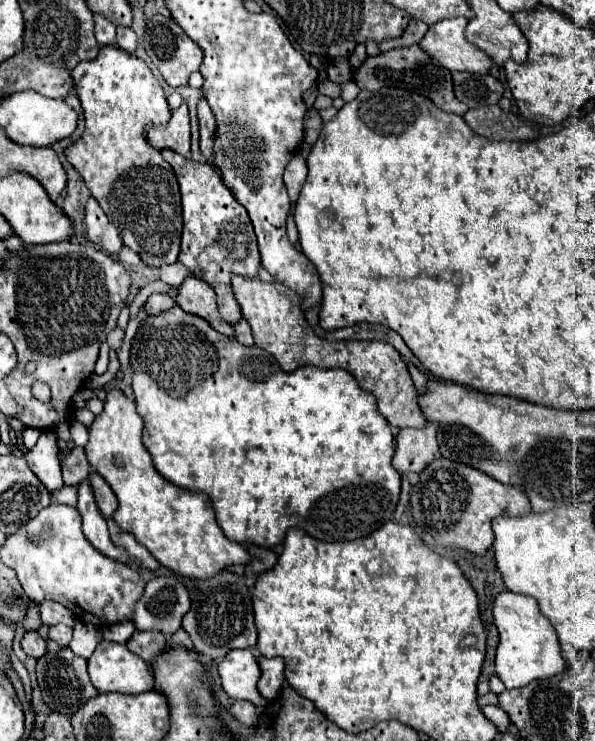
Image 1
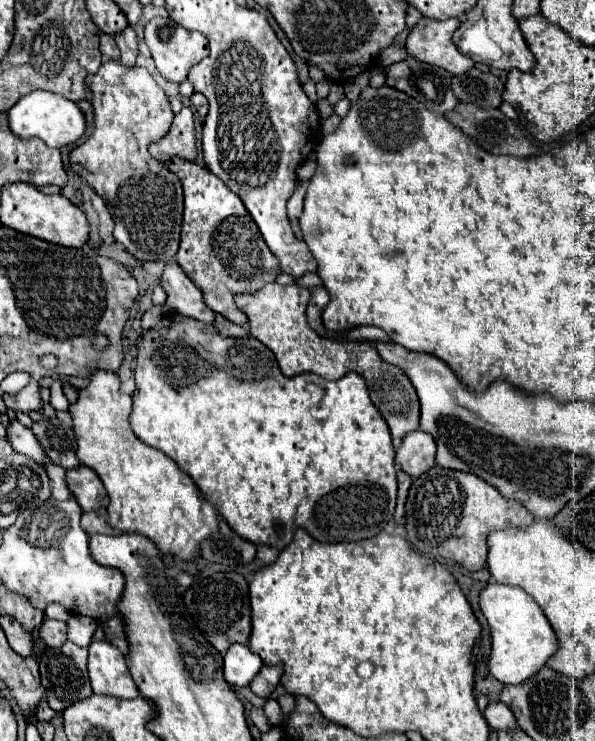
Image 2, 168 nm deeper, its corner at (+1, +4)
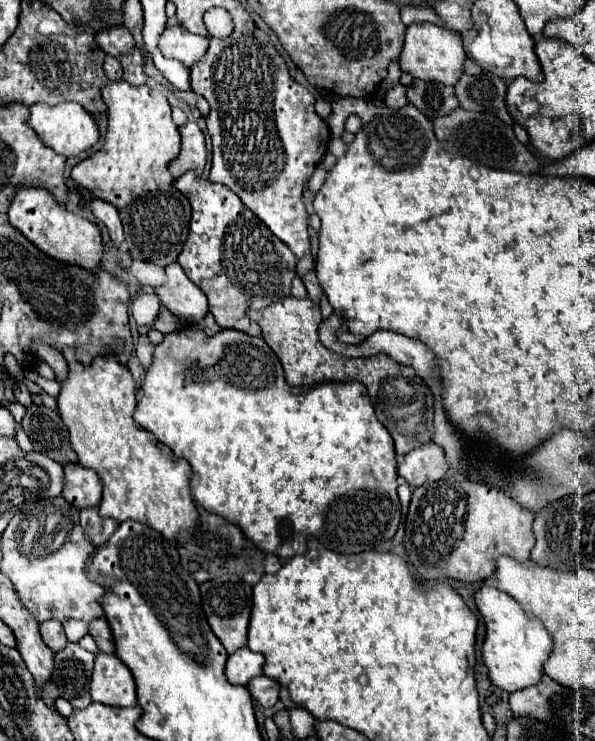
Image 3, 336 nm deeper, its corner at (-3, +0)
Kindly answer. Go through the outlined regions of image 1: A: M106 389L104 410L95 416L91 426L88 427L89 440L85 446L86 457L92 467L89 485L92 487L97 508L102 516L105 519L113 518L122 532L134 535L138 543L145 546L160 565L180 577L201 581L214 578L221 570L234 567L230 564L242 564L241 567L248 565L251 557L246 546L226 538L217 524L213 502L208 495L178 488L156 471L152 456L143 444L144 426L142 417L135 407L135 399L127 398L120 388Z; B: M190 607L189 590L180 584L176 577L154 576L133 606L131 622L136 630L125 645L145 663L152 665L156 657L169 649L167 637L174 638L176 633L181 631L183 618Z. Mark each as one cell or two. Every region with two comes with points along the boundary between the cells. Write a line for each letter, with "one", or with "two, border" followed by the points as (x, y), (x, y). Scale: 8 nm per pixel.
A: two, border (92, 470), (113, 491), (118, 503), (113, 512), (113, 517)
B: two, border (136, 630), (155, 630), (167, 636)

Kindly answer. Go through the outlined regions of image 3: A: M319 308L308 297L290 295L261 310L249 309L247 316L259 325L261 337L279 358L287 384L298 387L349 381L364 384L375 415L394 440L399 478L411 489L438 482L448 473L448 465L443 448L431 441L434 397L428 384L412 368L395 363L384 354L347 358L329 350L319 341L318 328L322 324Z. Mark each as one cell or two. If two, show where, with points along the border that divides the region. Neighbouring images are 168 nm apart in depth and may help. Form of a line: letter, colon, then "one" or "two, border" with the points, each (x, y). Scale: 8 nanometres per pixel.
A: two, border (430, 441), (412, 447), (399, 458)

